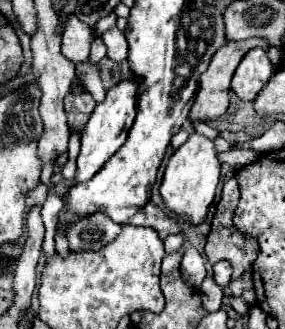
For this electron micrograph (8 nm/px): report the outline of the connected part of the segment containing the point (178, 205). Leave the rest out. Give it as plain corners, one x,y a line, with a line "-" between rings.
192,133
188,141
174,151
174,155
168,159
162,185
160,185
160,195
164,199
164,205
176,213
182,221
188,225
202,225
206,221
206,213
210,203
214,201
216,185
220,181
220,163
216,159
216,149
214,143
200,133

